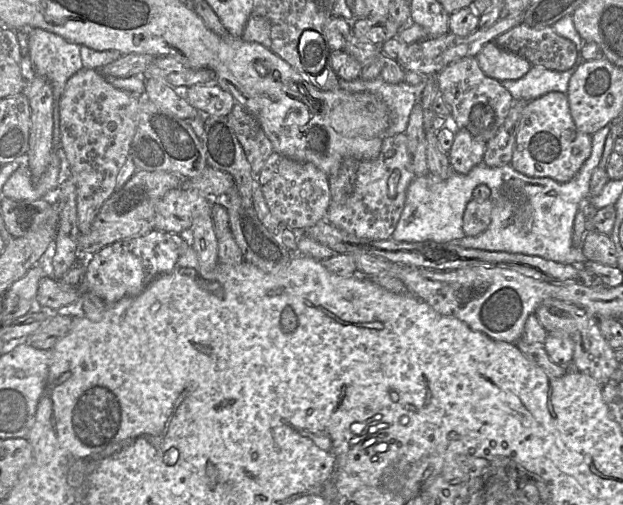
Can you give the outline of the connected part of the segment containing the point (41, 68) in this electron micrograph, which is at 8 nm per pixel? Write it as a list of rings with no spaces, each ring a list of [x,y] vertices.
[[[44,29],[26,32],[28,55],[34,62],[38,76],[46,78],[53,90],[54,110],[68,79],[82,69],[80,45]]]

